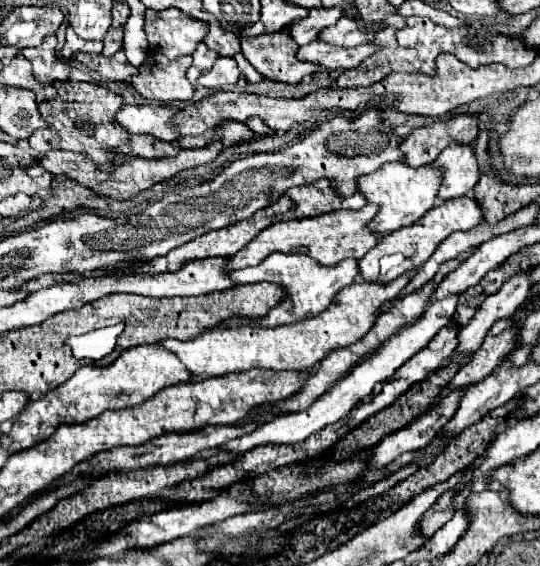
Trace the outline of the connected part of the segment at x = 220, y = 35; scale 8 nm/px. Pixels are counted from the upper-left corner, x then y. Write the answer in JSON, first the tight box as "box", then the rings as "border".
{"box":[206,22,240,56],"border":[[[218,22],[210,24],[210,32],[206,36],[206,46],[214,52],[218,52],[220,56],[232,56],[236,52],[240,52],[240,42],[238,36],[234,32],[222,30],[222,26]]]}

